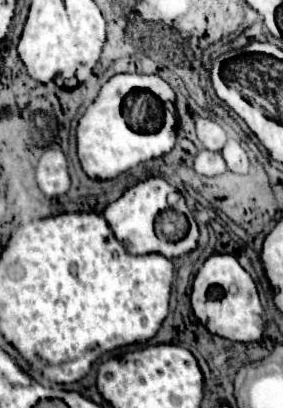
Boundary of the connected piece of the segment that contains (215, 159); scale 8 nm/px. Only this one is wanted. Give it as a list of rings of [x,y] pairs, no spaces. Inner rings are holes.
[[[203,149],[203,151],[195,157],[195,171],[201,173],[201,175],[207,175],[207,177],[213,177],[213,175],[225,173],[225,171],[227,171],[227,165],[225,165],[225,159],[223,159],[221,153]]]

